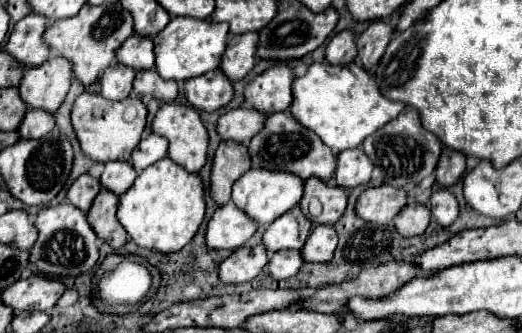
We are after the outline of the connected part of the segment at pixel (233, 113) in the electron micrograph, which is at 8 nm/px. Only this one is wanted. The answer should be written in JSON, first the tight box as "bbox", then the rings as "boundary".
{"bbox":[216,106,266,144],"boundary":[[[240,106],[240,108],[228,110],[226,114],[222,114],[218,118],[216,132],[222,140],[234,140],[240,144],[248,144],[248,140],[254,136],[254,132],[258,132],[262,128],[264,118],[266,116],[256,112],[254,108]]]}

